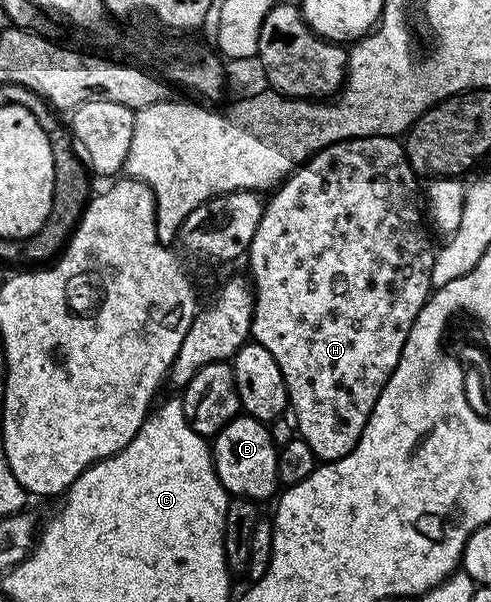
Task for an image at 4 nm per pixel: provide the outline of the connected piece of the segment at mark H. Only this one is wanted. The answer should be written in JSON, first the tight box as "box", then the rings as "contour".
{"box":[247,136,435,461],"contour":[[[364,136],[358,140],[341,140],[310,156],[270,195],[274,195],[273,197],[265,200],[265,209],[259,218],[255,238],[251,238],[251,246],[247,253],[247,261],[249,260],[247,276],[253,286],[251,336],[256,343],[271,350],[271,358],[279,362],[279,370],[287,386],[289,408],[292,419],[295,421],[296,435],[305,440],[307,446],[311,446],[318,461],[338,460],[351,454],[351,450],[357,445],[367,426],[369,415],[383,386],[391,378],[399,362],[403,342],[407,342],[419,310],[423,310],[423,306],[429,301],[433,288],[431,266],[435,255],[435,244],[429,241],[429,236],[421,225],[423,204],[419,199],[419,192],[417,196],[417,183],[419,183],[419,177],[407,162],[405,146],[400,139],[391,136]]]}

